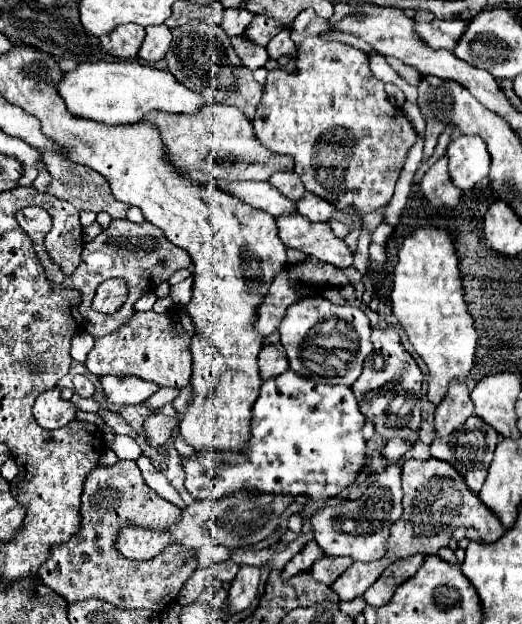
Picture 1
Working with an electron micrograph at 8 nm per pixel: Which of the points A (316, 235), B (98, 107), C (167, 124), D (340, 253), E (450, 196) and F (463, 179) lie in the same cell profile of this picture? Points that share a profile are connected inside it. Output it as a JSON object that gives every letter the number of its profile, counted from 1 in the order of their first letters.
{"A":1,"B":2,"C":3,"D":1,"E":4,"F":5}

